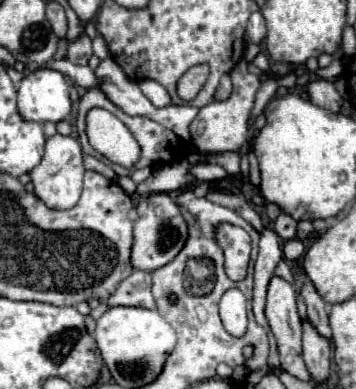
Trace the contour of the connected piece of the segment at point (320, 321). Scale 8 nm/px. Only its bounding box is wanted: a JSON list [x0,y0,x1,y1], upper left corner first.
[302,282,332,338]

